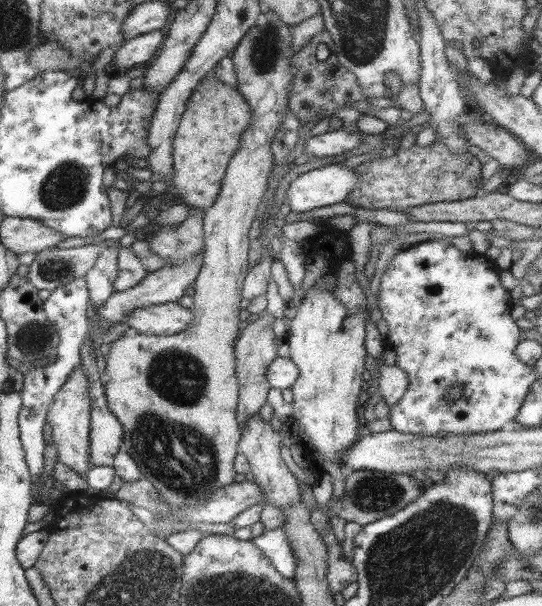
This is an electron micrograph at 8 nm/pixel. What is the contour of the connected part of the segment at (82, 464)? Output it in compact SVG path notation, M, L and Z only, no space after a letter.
M82 361L69 375L64 385L58 390L55 400L48 410L46 424L53 430L53 442L58 452L58 460L68 468L86 479L86 474L91 468L89 460L89 446L91 431L91 399L89 394L89 381L83 372Z

